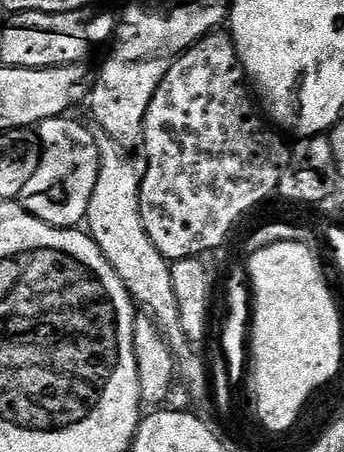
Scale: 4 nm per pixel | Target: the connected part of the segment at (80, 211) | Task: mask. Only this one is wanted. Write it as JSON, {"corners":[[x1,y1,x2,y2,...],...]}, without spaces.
{"corners":[[61,116,51,118,40,123,40,146,44,151,40,154,40,167,29,173,26,188,22,188,19,203,26,212,30,212,38,220,42,220,51,226,63,226,76,228,88,217,88,205,94,192,94,186,98,180,100,171,100,149,96,146,97,135,91,134,80,122,71,122,71,117]]}

